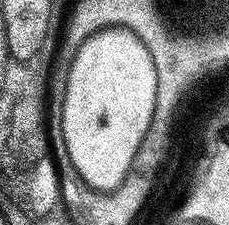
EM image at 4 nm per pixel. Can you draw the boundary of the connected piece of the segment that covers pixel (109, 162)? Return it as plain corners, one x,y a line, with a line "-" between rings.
104,27
82,43
66,73
60,143
85,186
114,191
126,182
136,151
146,142
155,105
156,65
140,37
123,27

